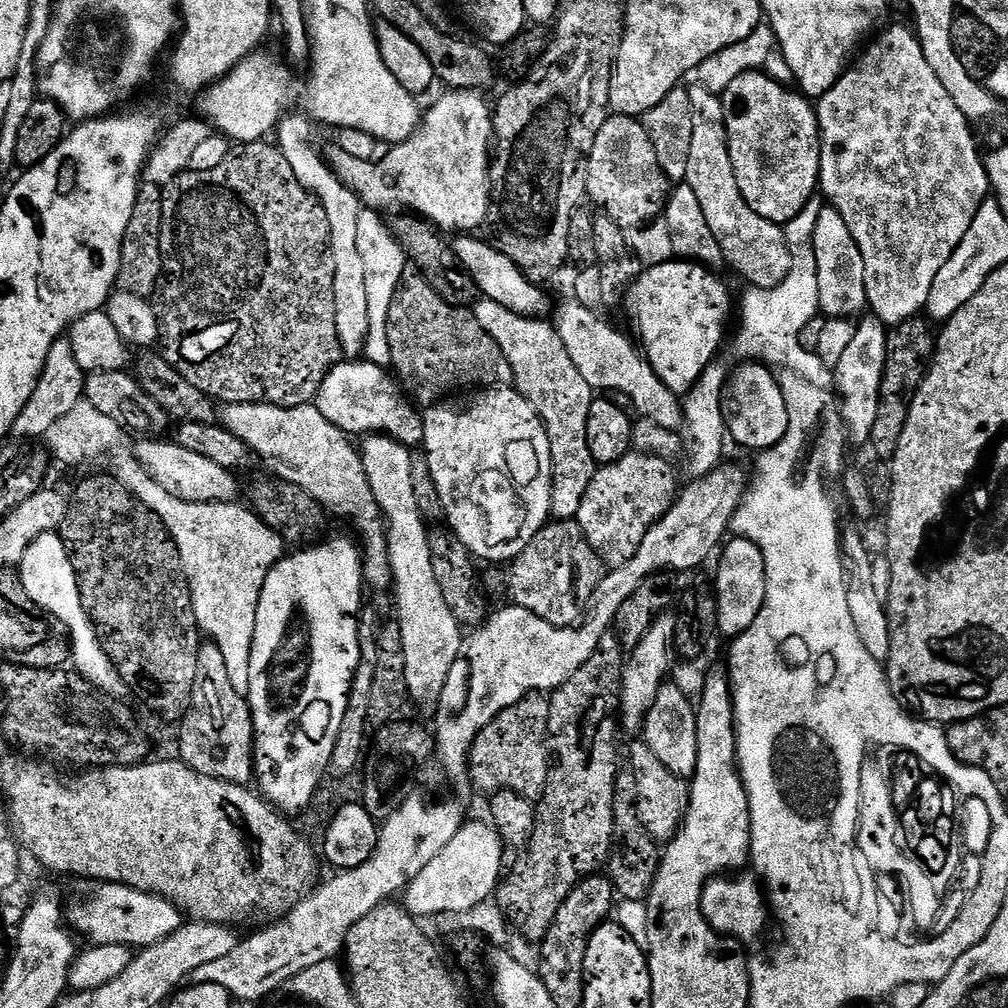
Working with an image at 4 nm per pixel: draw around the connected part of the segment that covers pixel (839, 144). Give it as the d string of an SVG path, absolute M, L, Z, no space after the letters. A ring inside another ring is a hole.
M911 27L888 28L872 45L870 44L855 57L854 63L840 77L840 81L827 94L819 97L815 105L816 117L820 123L818 188L821 193L825 192L828 195L827 203L840 211L842 218L846 218L846 226L850 226L850 234L854 234L854 242L858 242L858 250L862 250L862 262L866 266L866 294L871 315L877 316L885 326L895 326L919 317L925 311L930 298L930 286L934 286L934 278L938 278L938 270L942 270L942 266L950 262L950 254L954 254L962 238L966 238L966 230L970 230L970 222L974 222L982 202L989 199L990 185L982 152L980 156L979 150L976 149L976 140L972 137L973 125L962 114L962 110L958 110L954 98L946 94L946 86L938 82L938 74L930 70L930 62L926 62L926 54L922 50L920 39L915 31Z

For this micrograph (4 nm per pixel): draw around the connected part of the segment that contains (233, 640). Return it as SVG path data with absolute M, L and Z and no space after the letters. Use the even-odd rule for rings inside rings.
M135 455L120 456L114 469L116 479L123 482L131 492L152 512L162 518L168 532L175 540L188 585L192 591L192 609L196 615L196 625L211 643L222 650L222 658L226 658L226 670L230 670L230 682L234 682L234 690L247 693L250 682L250 650L254 642L254 626L258 614L258 598L262 594L262 586L270 574L270 570L281 560L286 552L286 541L280 533L270 525L263 524L260 517L251 507L230 504L199 504L174 498L174 494L166 494L158 482L145 470Z

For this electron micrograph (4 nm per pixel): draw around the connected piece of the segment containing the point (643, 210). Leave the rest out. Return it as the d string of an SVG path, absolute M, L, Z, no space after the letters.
M609 115L602 130L594 138L594 146L588 155L589 165L608 164L604 172L604 184L591 193L590 200L607 215L613 217L620 228L651 222L661 215L670 195L670 181L658 162L658 154L646 134L643 123L635 116Z

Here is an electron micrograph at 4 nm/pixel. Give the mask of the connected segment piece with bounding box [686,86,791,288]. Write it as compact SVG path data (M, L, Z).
M702 86L695 87L688 88L694 130L692 131L692 141L690 142L690 150L688 151L688 179L686 183L692 187L694 194L698 194L698 202L702 202L702 214L706 214L706 222L710 222L710 230L714 230L714 238L718 238L718 246L722 250L727 267L732 267L742 279L749 280L746 282L753 288L776 288L783 285L787 276L791 276L791 256L790 250L787 248L787 240L784 237L784 228L781 225L770 222L766 218L762 218L758 214L754 214L754 210L750 210L750 206L746 206L746 198L742 198L742 190L738 190L738 182L734 178L734 166L730 162L730 154L728 153L728 135L726 134L726 126L724 125L724 101L715 92L706 90Z

